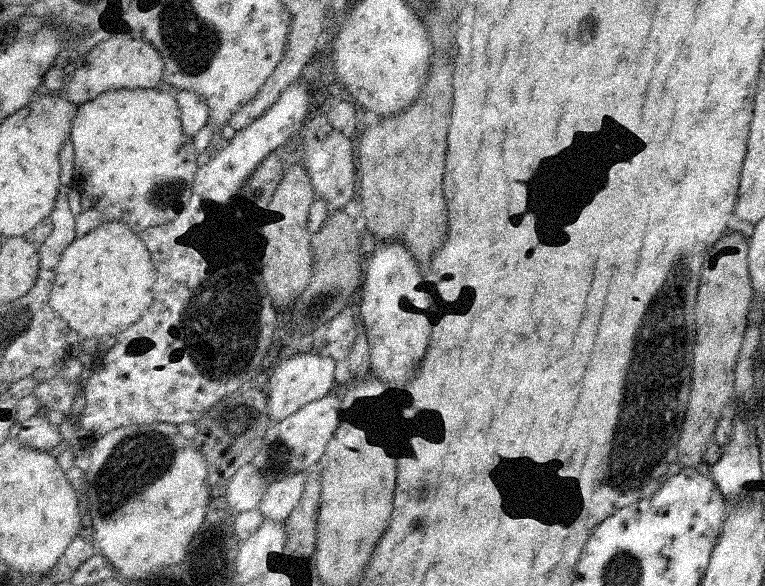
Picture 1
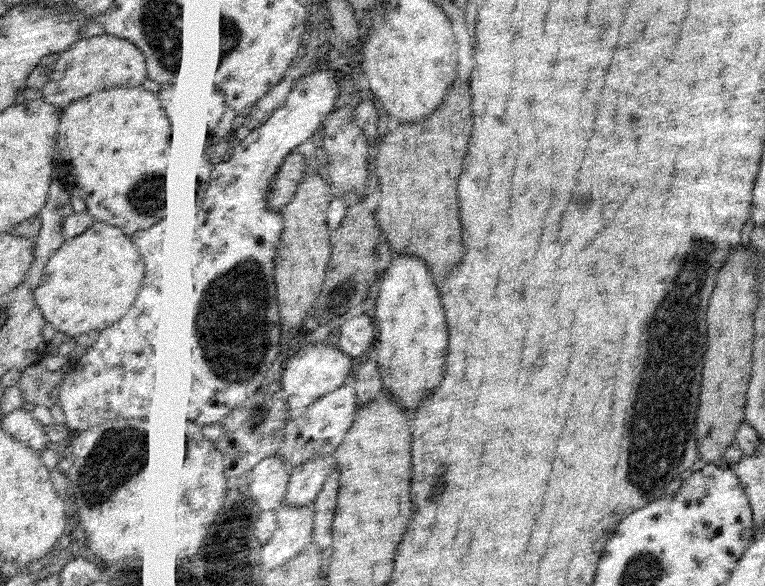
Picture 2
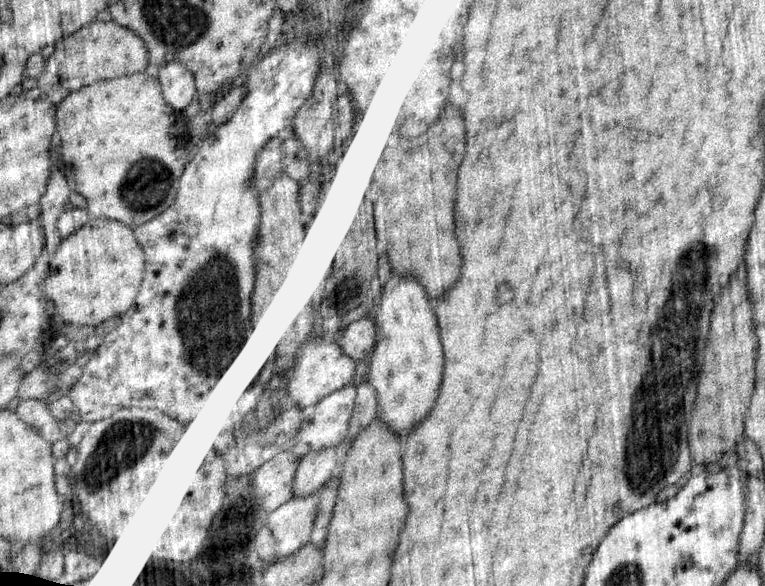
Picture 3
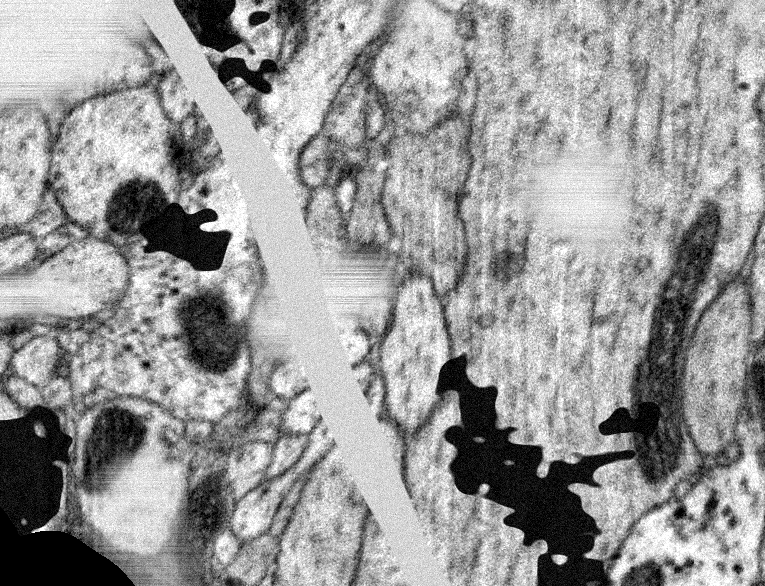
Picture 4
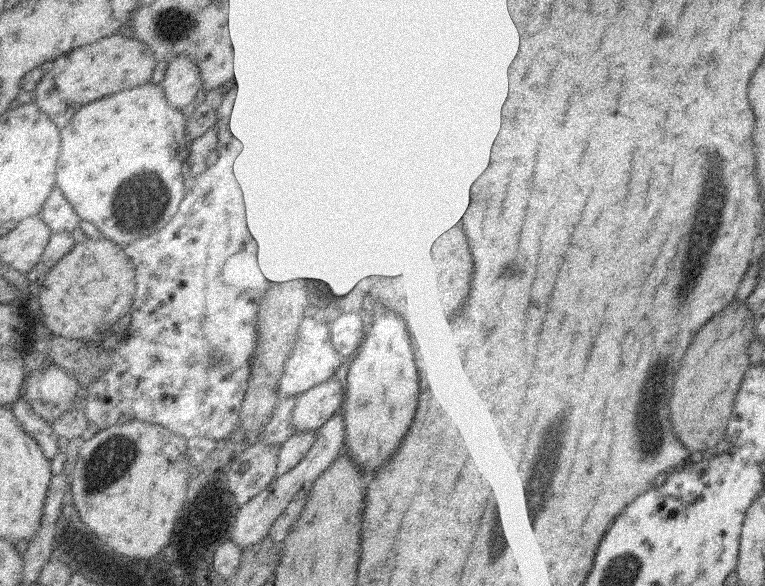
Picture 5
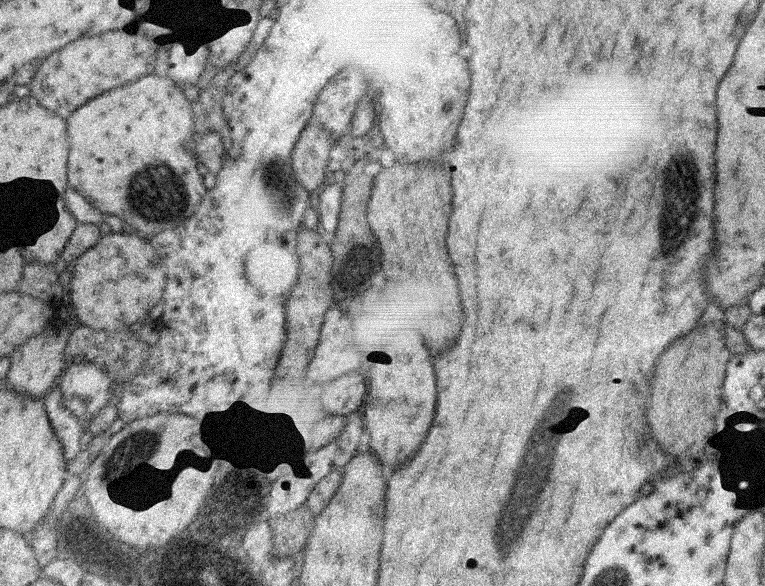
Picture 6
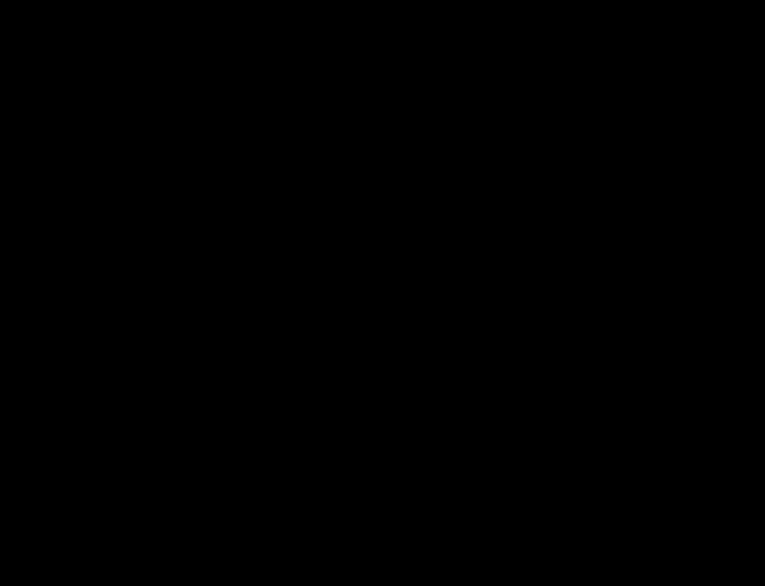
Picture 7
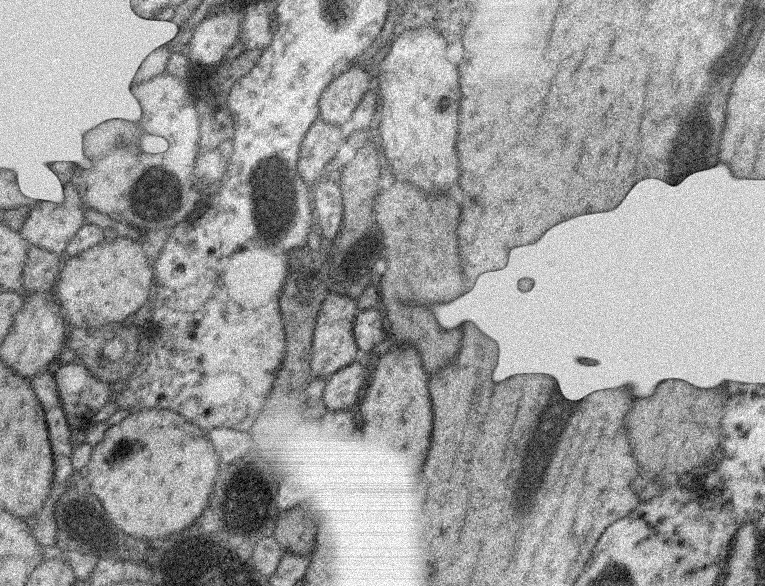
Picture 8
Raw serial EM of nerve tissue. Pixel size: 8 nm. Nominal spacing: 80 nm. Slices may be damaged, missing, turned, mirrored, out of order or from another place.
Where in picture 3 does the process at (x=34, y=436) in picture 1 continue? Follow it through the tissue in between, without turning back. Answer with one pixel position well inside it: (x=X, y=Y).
(x=33, y=411)

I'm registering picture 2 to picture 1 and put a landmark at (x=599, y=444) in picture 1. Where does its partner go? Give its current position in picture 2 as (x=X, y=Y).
(x=616, y=444)

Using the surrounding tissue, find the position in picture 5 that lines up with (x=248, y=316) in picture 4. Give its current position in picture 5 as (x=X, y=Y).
(x=249, y=319)

